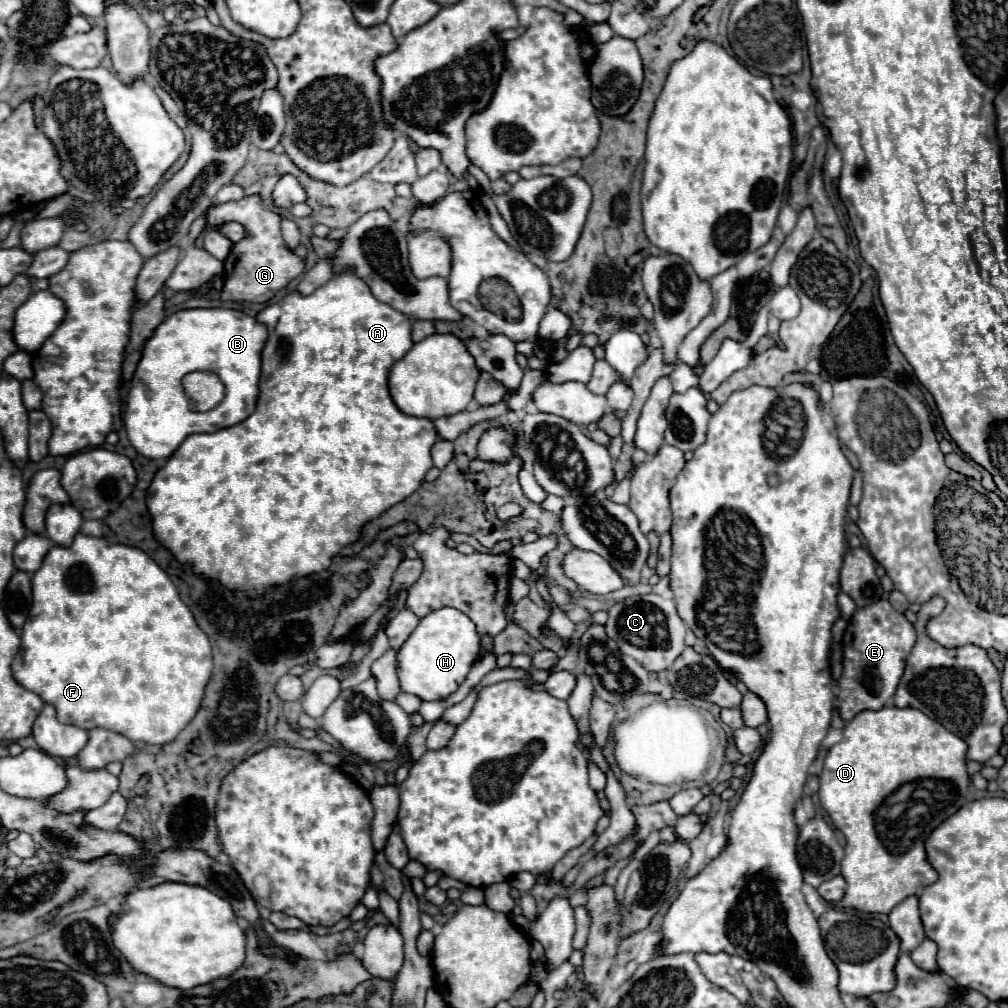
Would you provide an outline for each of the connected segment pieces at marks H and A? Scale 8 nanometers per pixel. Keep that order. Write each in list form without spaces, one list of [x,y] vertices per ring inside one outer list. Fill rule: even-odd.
[[[440,608],[420,620],[416,630],[398,650],[396,674],[406,694],[418,696],[422,702],[446,700],[458,690],[470,666],[480,654],[480,636],[472,620],[456,608]]]
[[[352,270],[334,276],[330,282],[320,286],[310,296],[300,296],[298,292],[290,292],[284,298],[280,320],[262,350],[262,374],[260,374],[260,394],[258,394],[256,410],[236,426],[222,428],[214,434],[190,434],[180,444],[180,448],[166,460],[166,464],[158,468],[158,472],[154,474],[146,494],[146,506],[152,516],[152,530],[156,540],[166,550],[170,550],[178,562],[188,564],[196,576],[204,580],[216,580],[220,586],[224,586],[238,598],[258,600],[272,586],[288,584],[294,582],[296,578],[304,578],[308,574],[326,570],[332,564],[332,558],[344,546],[360,538],[368,522],[376,520],[382,512],[386,512],[394,504],[414,494],[424,482],[426,472],[434,466],[430,458],[430,448],[438,440],[438,434],[432,426],[432,420],[412,418],[402,414],[392,402],[388,392],[388,382],[386,382],[390,366],[412,348],[410,332],[412,332],[412,318],[376,300],[376,296],[368,290],[368,286],[360,278],[352,274]]]

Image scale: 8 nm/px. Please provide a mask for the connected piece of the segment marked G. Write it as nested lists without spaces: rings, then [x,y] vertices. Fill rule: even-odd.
[[[260,194],[244,196],[236,202],[224,202],[210,206],[206,210],[206,222],[222,224],[222,222],[238,222],[244,226],[246,236],[236,242],[224,260],[224,284],[220,290],[212,288],[204,294],[210,300],[234,300],[234,302],[268,302],[272,300],[282,288],[286,288],[296,276],[304,272],[304,260],[296,256],[282,240],[280,222],[282,216],[274,210],[264,206]]]

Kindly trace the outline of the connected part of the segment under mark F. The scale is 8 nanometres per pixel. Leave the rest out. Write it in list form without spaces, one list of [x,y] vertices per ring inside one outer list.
[[[76,534],[70,546],[52,546],[50,552],[44,558],[44,566],[32,576],[32,608],[26,618],[26,624],[22,628],[22,648],[18,656],[12,662],[14,678],[26,688],[36,694],[40,694],[42,700],[48,700],[48,704],[56,706],[58,720],[62,724],[74,724],[84,730],[92,728],[108,728],[112,732],[124,734],[130,740],[140,740],[146,744],[166,744],[172,742],[178,732],[194,718],[200,698],[204,694],[204,686],[212,672],[212,648],[208,642],[208,636],[198,628],[192,612],[178,596],[176,586],[164,574],[164,570],[142,550],[130,548],[124,544],[112,544],[104,536],[86,536]]]

